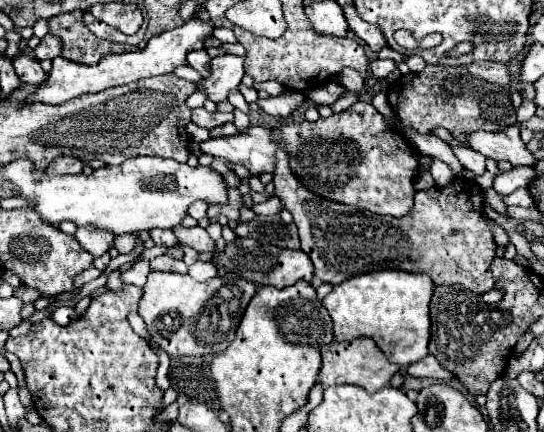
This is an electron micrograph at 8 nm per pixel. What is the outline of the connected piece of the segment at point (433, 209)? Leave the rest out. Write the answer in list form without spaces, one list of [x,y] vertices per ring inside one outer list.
[[[280,148],[276,152],[277,168],[273,172],[275,196],[281,200],[283,208],[293,214],[293,222],[299,228],[301,248],[311,256],[315,264],[315,278],[329,284],[341,284],[347,278],[377,272],[377,270],[405,270],[405,272],[425,272],[433,284],[463,284],[471,292],[483,294],[493,288],[491,276],[491,260],[495,258],[497,244],[493,242],[493,234],[485,222],[481,212],[481,188],[475,182],[451,182],[445,188],[431,188],[427,192],[415,194],[415,206],[403,218],[379,216],[367,210],[359,210],[355,206],[337,204],[331,200],[315,198],[305,186],[299,186],[299,180],[287,170],[287,149]]]

